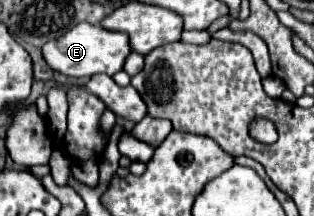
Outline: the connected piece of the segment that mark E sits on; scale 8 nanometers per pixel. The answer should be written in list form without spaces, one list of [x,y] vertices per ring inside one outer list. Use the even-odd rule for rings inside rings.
[[[78,23],[70,31],[66,31],[62,37],[48,41],[42,47],[42,55],[52,71],[58,71],[66,77],[92,77],[98,73],[114,75],[116,71],[122,69],[126,55],[130,53],[128,37],[126,33],[116,33],[116,31],[106,31],[98,25],[90,23]]]

